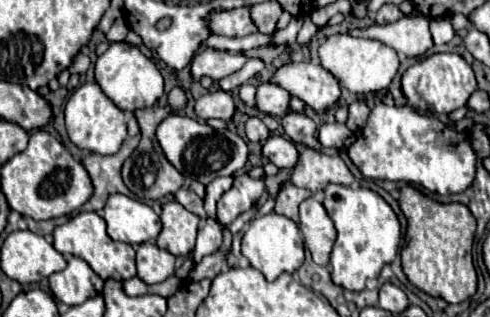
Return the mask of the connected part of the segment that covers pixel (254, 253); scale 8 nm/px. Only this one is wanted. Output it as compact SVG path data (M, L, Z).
M269 213L269 215L257 215L249 229L243 235L241 241L241 253L249 259L249 263L265 275L267 281L275 281L281 273L293 273L299 269L299 265L305 261L305 245L303 235L295 221L289 217Z

